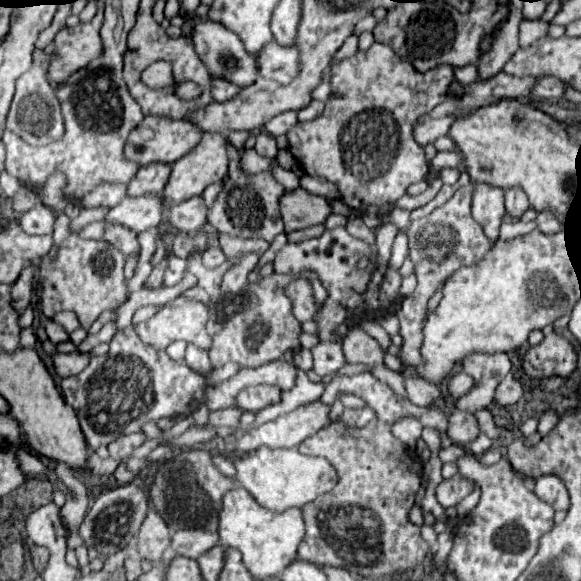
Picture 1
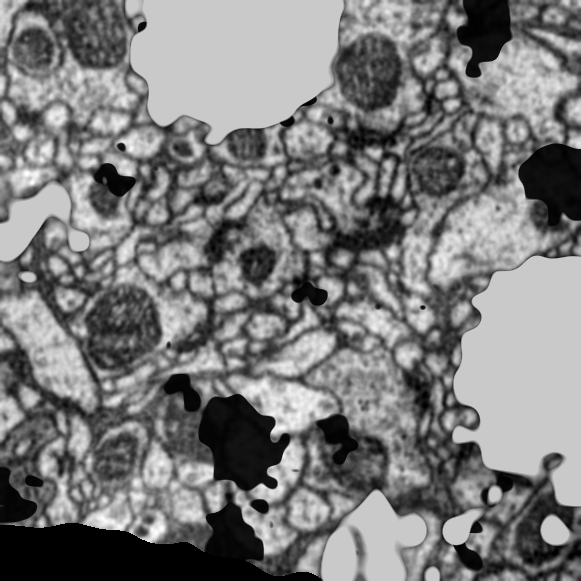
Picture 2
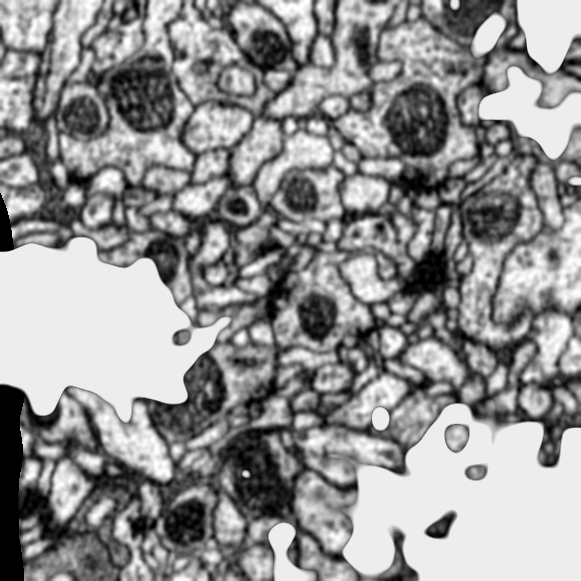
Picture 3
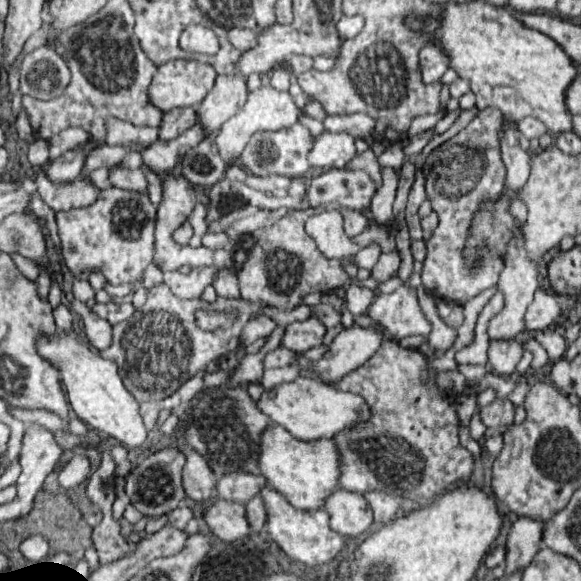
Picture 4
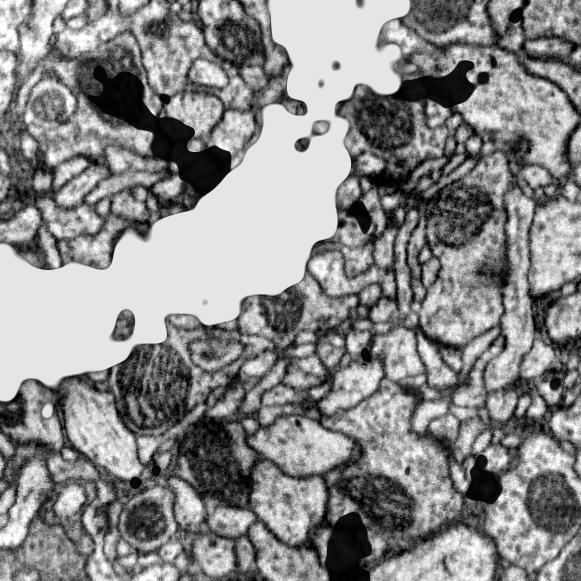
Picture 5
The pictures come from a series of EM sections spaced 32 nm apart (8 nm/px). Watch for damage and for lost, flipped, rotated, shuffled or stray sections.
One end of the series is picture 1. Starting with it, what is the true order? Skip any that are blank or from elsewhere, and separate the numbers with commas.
1, 2, 3, 4, 5

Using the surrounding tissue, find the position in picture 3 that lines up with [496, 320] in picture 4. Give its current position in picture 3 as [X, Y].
[528, 367]

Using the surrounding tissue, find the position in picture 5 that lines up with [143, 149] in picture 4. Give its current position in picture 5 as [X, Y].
[148, 182]

